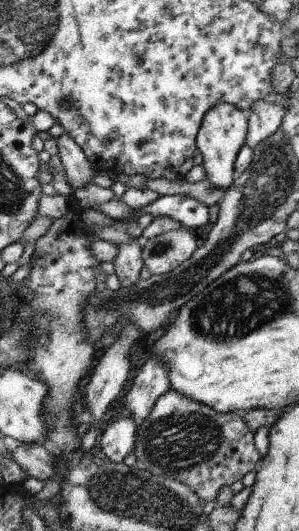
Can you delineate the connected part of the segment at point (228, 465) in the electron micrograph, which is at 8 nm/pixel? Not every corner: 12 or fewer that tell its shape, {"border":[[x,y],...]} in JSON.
{"border":[[177,391],[138,422],[137,467],[205,504],[262,458],[243,416]]}

